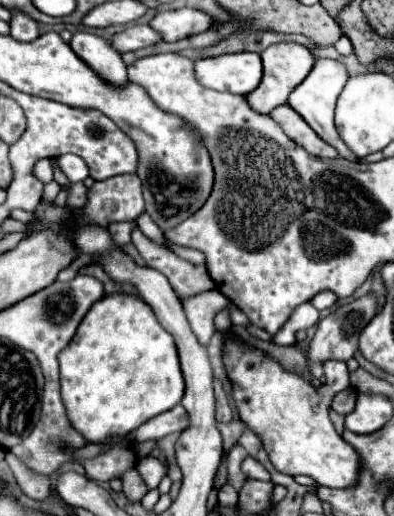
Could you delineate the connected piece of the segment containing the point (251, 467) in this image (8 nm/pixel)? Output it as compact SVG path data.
M251 455L243 461L243 473L245 473L247 477L251 477L251 479L269 481L269 473L267 473L267 469L265 469L257 459L253 459Z

